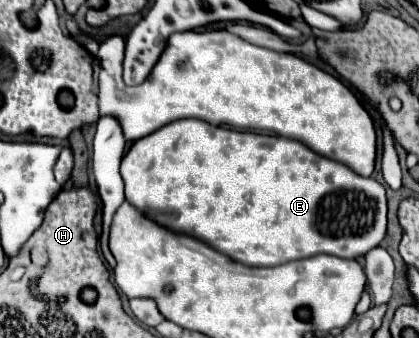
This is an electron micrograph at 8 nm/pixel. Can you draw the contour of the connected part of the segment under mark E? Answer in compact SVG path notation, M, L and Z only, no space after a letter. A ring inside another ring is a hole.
M187 118L175 120L137 140L121 162L125 198L161 226L195 236L215 250L247 266L279 266L315 254L359 258L379 246L387 228L385 188L355 174L349 166L319 156L305 144L255 132L237 132ZM355 216L357 222L341 224L333 218Z

